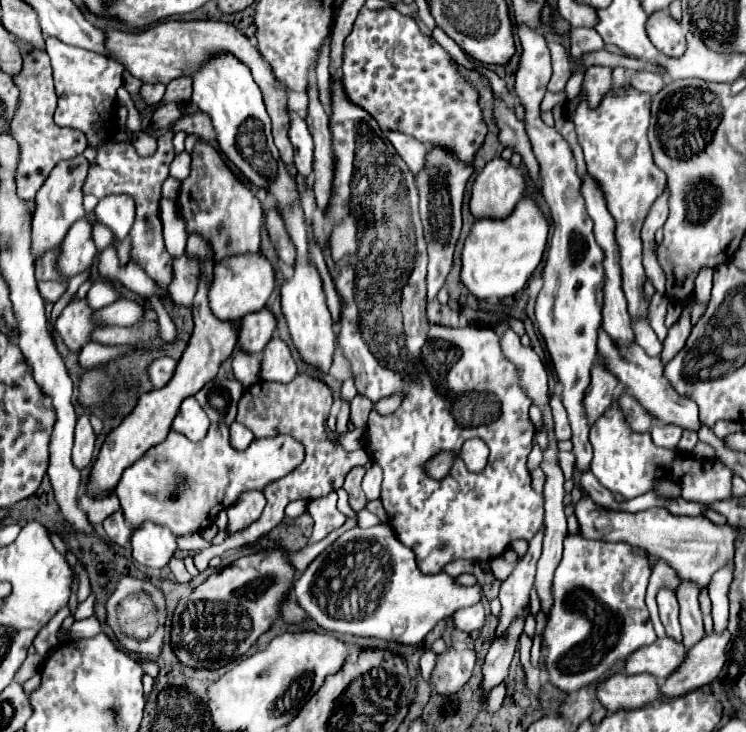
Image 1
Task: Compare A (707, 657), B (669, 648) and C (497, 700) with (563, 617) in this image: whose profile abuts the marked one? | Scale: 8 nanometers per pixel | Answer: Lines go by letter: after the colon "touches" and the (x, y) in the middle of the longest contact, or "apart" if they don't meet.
A: apart
B: touches (641, 648)
C: apart

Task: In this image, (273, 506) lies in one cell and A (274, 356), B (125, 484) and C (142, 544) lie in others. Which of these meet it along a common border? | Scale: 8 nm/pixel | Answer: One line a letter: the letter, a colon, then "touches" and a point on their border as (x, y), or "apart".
A: touches (279, 382)
B: touches (296, 467)
C: apart

